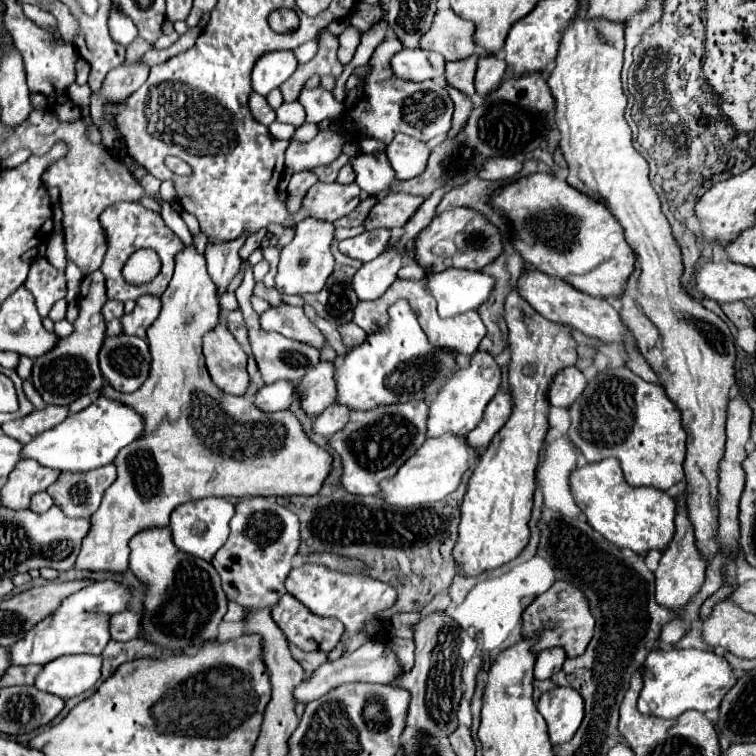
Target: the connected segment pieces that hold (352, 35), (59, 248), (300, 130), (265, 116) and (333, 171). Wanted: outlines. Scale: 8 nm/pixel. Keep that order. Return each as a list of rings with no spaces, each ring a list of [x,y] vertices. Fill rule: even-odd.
[[[346,26],[344,32],[338,36],[338,58],[342,60],[342,64],[348,64],[360,44],[360,30],[354,26]]]
[[[60,234],[52,236],[45,257],[52,266],[56,266],[56,270],[60,270],[60,272],[66,270],[66,250],[64,250],[64,240]]]
[[[305,122],[303,125],[297,128],[292,139],[299,142],[308,142],[313,139],[317,133],[317,124]]]
[[[256,92],[250,94],[248,106],[250,106],[250,112],[252,112],[252,116],[256,118],[256,122],[262,122],[264,126],[268,126],[268,124],[276,118],[276,112],[268,106],[266,98],[260,96],[260,94],[256,94]]]
[[[340,154],[332,164],[328,164],[328,166],[318,166],[318,168],[312,168],[310,172],[312,174],[316,174],[318,176],[318,180],[320,182],[336,182],[336,176],[338,176],[338,170],[348,162],[350,158],[348,156],[344,156],[344,154]]]

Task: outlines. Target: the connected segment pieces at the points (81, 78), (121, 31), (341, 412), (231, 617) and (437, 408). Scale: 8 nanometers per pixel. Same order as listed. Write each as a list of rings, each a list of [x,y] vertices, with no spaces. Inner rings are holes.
[[[79,59],[76,63],[75,70],[76,70],[75,82],[80,85],[87,84],[88,76],[90,73],[90,65],[84,59]]]
[[[112,4],[110,18],[108,18],[108,28],[110,28],[110,36],[114,40],[118,40],[120,44],[124,44],[124,46],[128,46],[138,34],[138,30],[132,24],[132,20],[126,14],[122,14],[116,4]]]
[[[332,404],[328,406],[312,424],[312,432],[314,434],[322,434],[322,436],[332,436],[336,434],[336,430],[342,430],[348,422],[348,414],[350,410],[344,410],[344,406],[340,404]]]
[[[228,600],[228,612],[226,612],[224,620],[226,620],[226,622],[240,622],[240,620],[244,618],[244,612],[246,612],[246,610],[244,610],[240,604]]]
[[[476,352],[470,360],[468,368],[458,370],[438,392],[438,396],[430,402],[428,422],[426,422],[426,438],[440,438],[442,434],[456,434],[464,438],[470,430],[478,426],[482,420],[484,408],[494,398],[500,386],[500,368],[488,352]]]

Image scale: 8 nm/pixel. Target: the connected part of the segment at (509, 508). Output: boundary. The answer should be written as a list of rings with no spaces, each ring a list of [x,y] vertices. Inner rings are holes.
[[[508,294],[504,302],[504,320],[508,326],[508,382],[512,396],[512,414],[494,436],[486,454],[482,454],[462,502],[462,522],[454,558],[458,570],[476,576],[488,568],[498,568],[516,558],[528,542],[528,520],[532,510],[534,474],[540,448],[548,430],[546,390],[552,376],[576,364],[576,342],[570,328],[550,322],[528,306],[518,294]]]

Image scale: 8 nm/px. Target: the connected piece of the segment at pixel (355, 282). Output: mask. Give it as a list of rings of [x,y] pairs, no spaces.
[[[388,244],[382,258],[364,262],[356,270],[352,278],[352,290],[356,292],[358,300],[376,300],[396,280],[396,272],[400,268],[402,268],[402,256],[392,252]]]

